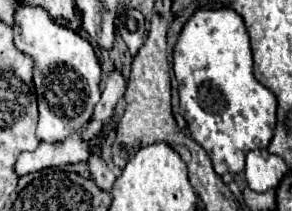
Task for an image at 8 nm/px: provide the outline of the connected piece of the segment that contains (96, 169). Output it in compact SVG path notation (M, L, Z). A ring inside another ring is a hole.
M96 150L94 156L90 158L90 164L88 164L88 166L90 166L90 172L92 172L92 178L94 178L96 186L98 186L100 190L104 190L104 192L112 192L116 176L114 176L112 168L100 160L100 152L98 152L98 150Z

